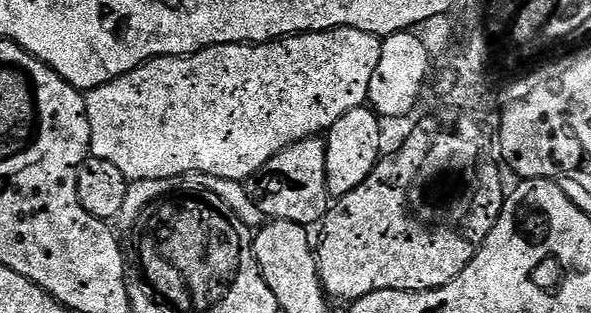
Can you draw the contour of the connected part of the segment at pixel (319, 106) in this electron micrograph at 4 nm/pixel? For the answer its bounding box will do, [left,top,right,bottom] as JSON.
[85,29,382,183]

